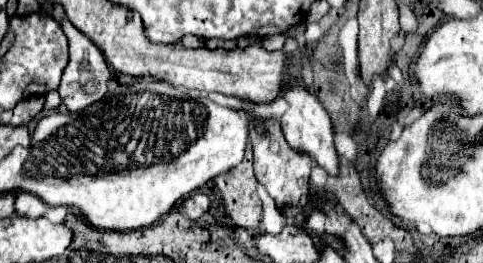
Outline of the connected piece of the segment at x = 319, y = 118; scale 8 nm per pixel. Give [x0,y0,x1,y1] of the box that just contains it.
[281,79,339,177]

